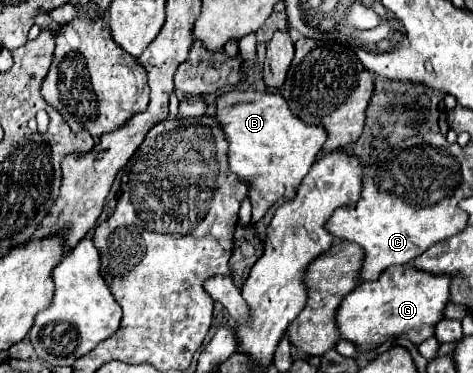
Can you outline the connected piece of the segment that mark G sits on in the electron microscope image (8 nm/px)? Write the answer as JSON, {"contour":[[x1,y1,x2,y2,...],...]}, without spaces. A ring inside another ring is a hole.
{"contour":[[411,265,389,267,377,281,363,281,353,289,337,311,341,337,359,349,373,349,391,337,405,337,413,345,435,335,435,325,445,319,445,307,451,303,451,277,435,277,435,273,419,273]]}

